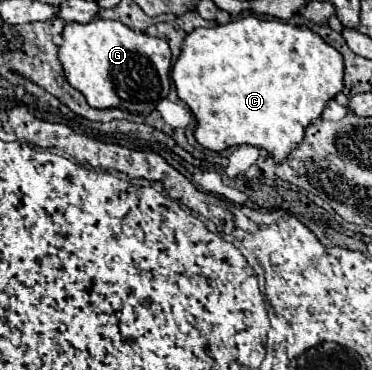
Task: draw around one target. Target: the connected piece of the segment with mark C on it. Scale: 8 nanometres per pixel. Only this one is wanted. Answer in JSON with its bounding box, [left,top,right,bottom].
[172,16,342,164]

